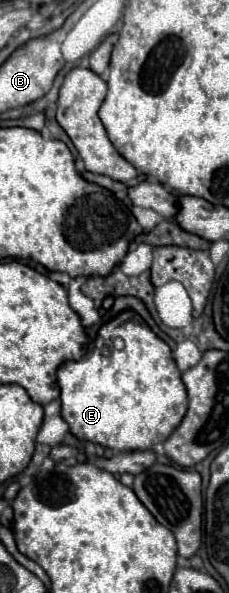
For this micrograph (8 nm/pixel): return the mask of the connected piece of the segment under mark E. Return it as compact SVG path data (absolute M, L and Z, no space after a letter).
M122 311L98 329L88 351L78 361L66 361L58 367L62 417L68 423L72 435L100 443L114 451L146 451L152 445L162 443L174 427L184 419L188 409L186 385L180 379L180 371L172 359L170 347L146 325L142 325L132 311Z

